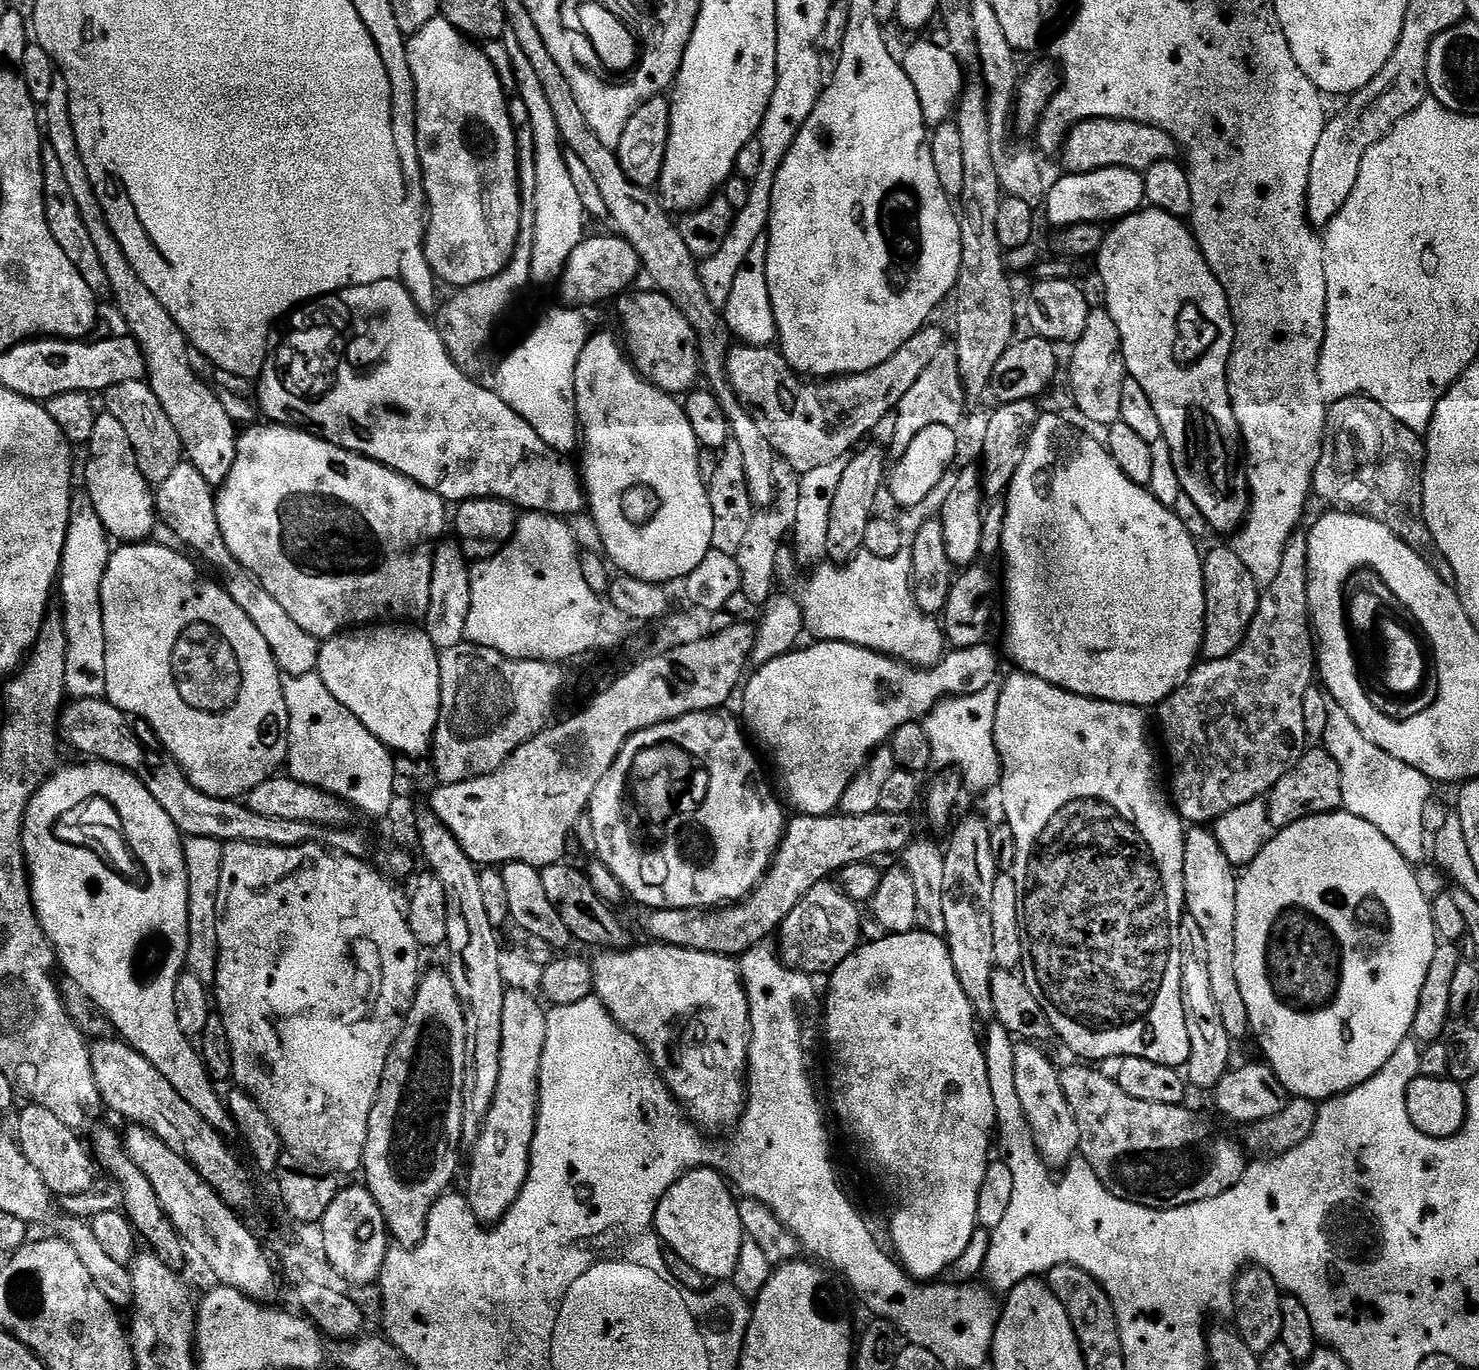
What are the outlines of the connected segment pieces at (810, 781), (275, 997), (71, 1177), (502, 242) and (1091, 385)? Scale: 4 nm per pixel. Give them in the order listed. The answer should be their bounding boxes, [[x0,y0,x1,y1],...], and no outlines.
[[742,640,997,816],[214,840,422,1174],[14,1102,98,1197],[406,15,520,290],[1068,307,1129,426]]

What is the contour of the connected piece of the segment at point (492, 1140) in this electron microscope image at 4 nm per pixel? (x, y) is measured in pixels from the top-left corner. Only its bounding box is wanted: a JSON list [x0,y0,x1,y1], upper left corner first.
[466,987,546,1226]

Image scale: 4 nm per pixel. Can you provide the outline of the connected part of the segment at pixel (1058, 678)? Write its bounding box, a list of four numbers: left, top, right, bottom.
[1000,411,1206,710]

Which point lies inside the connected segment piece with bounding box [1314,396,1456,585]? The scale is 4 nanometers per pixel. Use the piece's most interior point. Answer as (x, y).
(1377, 465)

